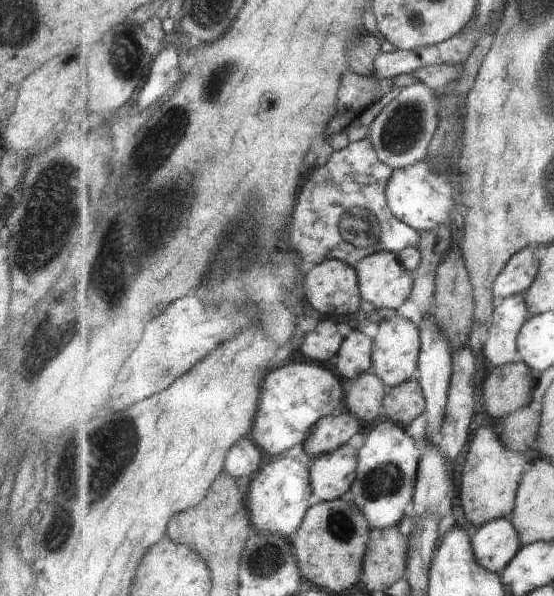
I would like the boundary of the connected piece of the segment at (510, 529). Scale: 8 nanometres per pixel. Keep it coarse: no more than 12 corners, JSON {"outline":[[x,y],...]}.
{"outline":[[511,519],[480,528],[475,555],[502,574],[522,550]]}

